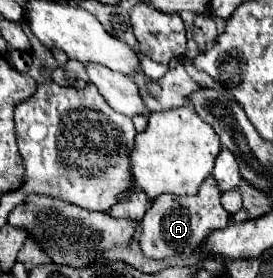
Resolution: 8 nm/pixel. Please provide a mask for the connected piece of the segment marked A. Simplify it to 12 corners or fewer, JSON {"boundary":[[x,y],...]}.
{"boundary":[[213,177],[159,195],[137,241],[151,259],[191,255],[229,223]]}

